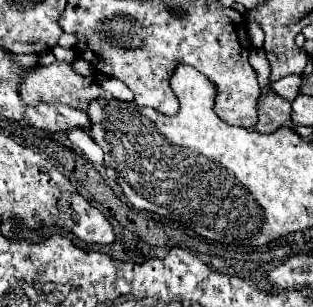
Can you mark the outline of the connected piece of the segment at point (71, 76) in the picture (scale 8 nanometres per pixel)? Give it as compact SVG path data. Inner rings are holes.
M52 62L50 66L36 66L28 76L24 76L24 82L20 86L20 92L28 104L40 104L40 102L60 102L70 108L84 110L90 100L104 96L104 90L96 84L94 76L78 74L72 66L72 62Z

